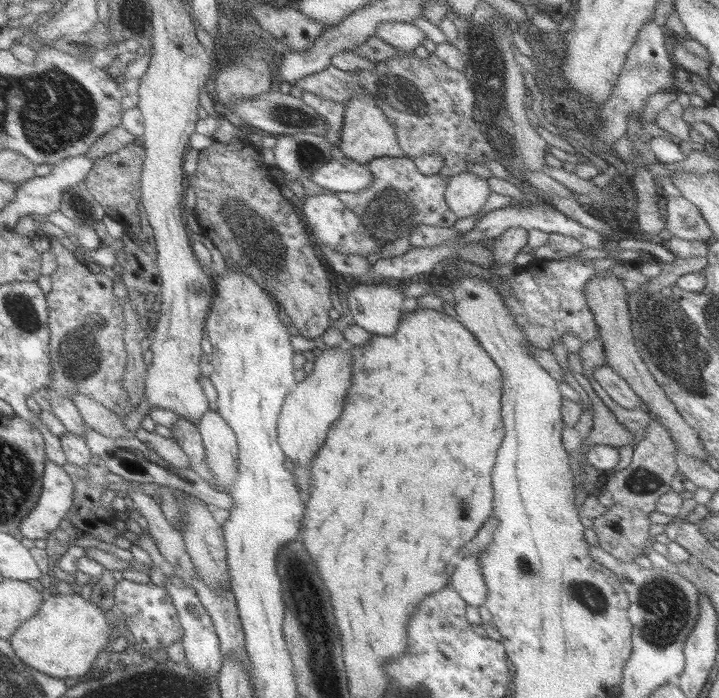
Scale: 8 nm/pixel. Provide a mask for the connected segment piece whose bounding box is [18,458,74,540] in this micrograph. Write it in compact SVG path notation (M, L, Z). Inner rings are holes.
M48 458L44 462L41 486L41 492L38 494L36 505L34 505L28 516L24 517L19 524L18 531L20 531L20 534L24 538L30 538L30 540L44 540L52 530L56 530L60 521L68 514L73 503L74 489L72 479L66 474L63 466L50 462Z

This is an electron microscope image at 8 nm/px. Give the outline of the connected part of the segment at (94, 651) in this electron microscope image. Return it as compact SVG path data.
M78 594L46 595L34 617L26 620L11 635L10 645L16 657L51 678L91 676L91 669L101 651L109 644L115 626L109 612Z

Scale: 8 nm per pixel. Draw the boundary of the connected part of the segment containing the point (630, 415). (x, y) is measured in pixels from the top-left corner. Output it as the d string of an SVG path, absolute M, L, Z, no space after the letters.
M591 377L589 382L595 392L598 394L598 397L602 399L604 405L615 415L617 422L624 425L628 431L633 433L634 435L640 436L646 427L650 425L652 422L652 417L648 413L648 411L642 410L628 410L622 408L622 406L618 406L606 392L598 382L596 382L595 378Z

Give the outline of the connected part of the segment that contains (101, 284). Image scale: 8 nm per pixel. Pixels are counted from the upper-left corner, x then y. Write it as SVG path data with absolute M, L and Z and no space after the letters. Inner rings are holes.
M49 237L51 254L58 263L58 268L52 272L52 289L46 293L46 304L49 312L50 326L50 368L52 378L47 388L56 390L60 396L72 399L72 394L84 394L87 398L102 404L111 412L122 418L133 411L130 398L122 388L122 376L126 372L127 354L124 342L124 308L122 302L114 295L113 281L103 273L91 272L88 265L82 265L73 254L66 250L56 237Z

